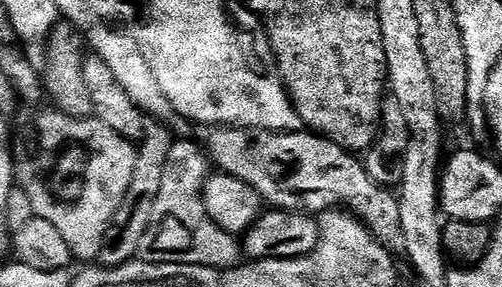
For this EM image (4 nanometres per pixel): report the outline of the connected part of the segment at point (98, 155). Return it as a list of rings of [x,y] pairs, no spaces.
[[[39,107],[27,113],[18,123],[17,133],[25,133],[27,137],[31,137],[31,125],[35,123],[35,131],[41,129],[41,135],[45,133],[45,139],[41,139],[45,149],[57,149],[69,139],[79,139],[79,133],[81,133],[81,137],[89,139],[93,147],[93,167],[109,169],[109,183],[123,183],[123,190],[129,191],[129,183],[133,183],[133,171],[137,167],[137,155],[139,154],[134,140],[122,137],[117,131],[113,131],[113,127],[105,127],[105,123],[101,123],[94,115],[74,119],[57,108],[43,108]]]

